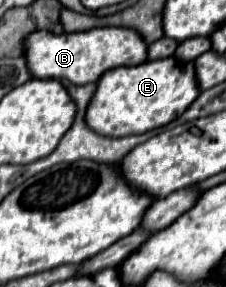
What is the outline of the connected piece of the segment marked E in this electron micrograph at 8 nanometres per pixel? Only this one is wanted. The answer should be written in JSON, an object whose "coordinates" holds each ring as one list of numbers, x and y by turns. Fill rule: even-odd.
{"coordinates":[[175,57,145,61,135,67,117,67,99,79,85,119,93,131,105,137,139,135,175,121,189,109,189,103,193,103,199,93,195,65,181,63]]}

